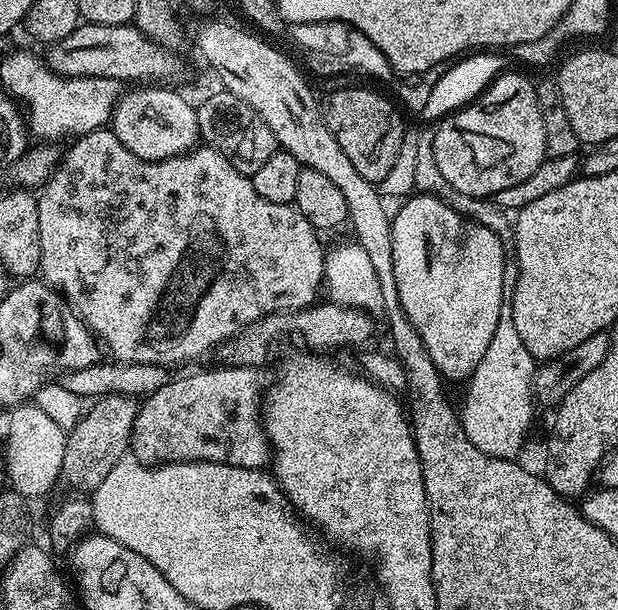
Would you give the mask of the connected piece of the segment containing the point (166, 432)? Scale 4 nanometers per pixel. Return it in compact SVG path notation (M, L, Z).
M216 365L212 371L195 371L192 375L183 375L180 379L172 378L153 394L146 396L139 403L139 411L135 414L133 421L133 433L131 434L130 454L139 462L149 467L159 467L163 463L228 463L241 469L263 469L268 466L271 457L271 443L267 434L263 432L263 421L261 418L261 392L264 390L263 371L258 367L230 367Z

